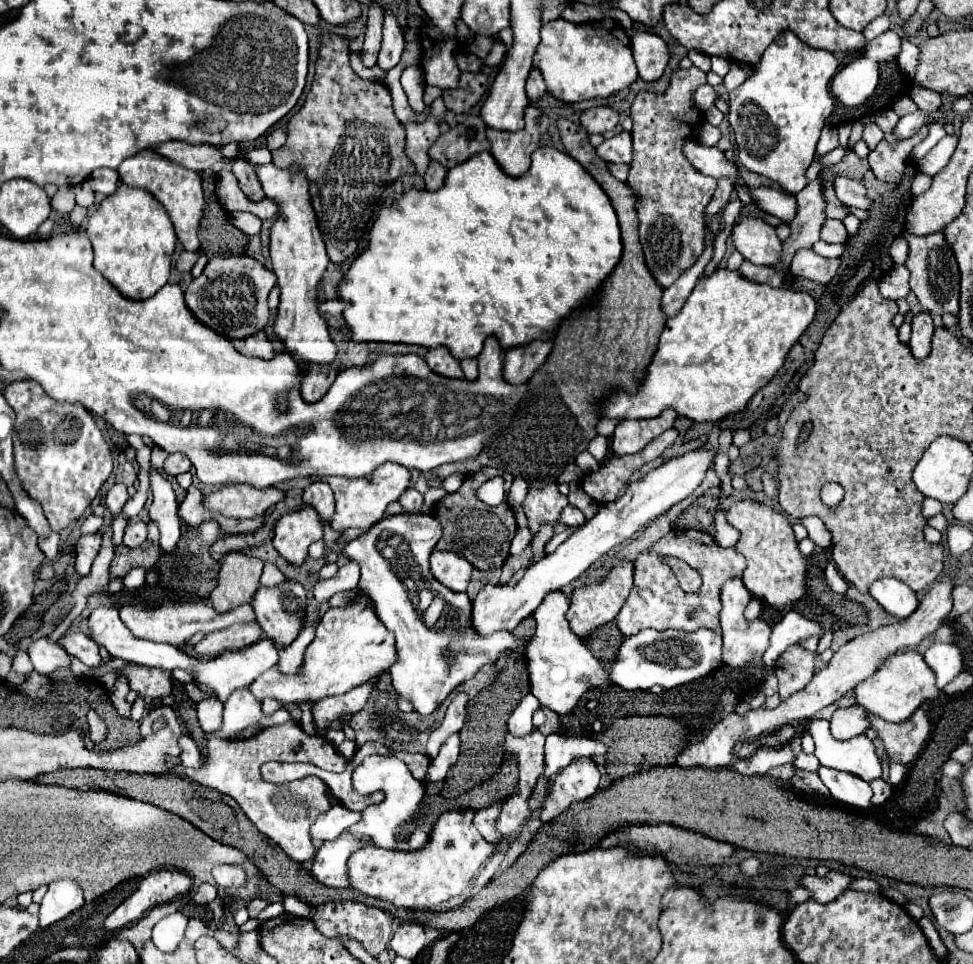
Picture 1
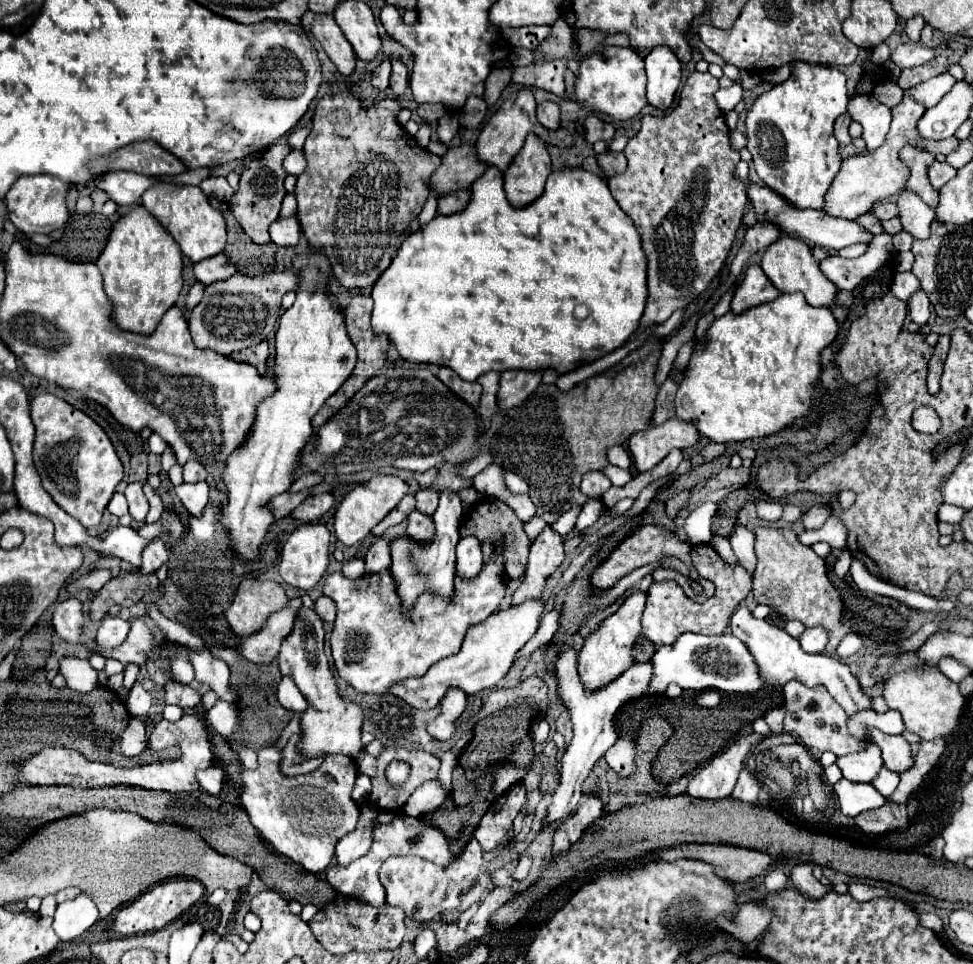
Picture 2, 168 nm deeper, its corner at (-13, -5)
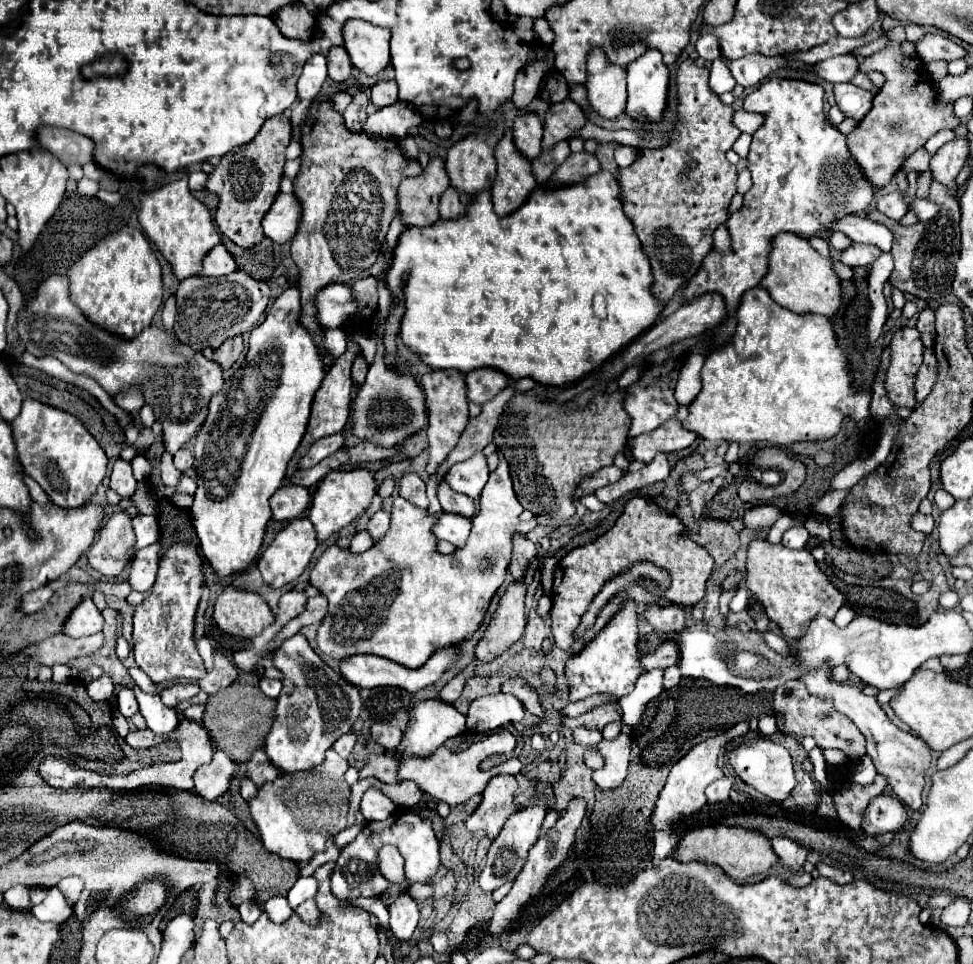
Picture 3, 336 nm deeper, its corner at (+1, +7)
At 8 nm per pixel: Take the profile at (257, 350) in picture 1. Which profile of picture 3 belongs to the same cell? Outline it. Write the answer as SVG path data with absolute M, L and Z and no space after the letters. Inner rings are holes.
M233 337L233 339L227 339L219 349L205 349L203 355L215 363L219 363L223 369L229 369L241 355L243 351L243 339L241 337Z

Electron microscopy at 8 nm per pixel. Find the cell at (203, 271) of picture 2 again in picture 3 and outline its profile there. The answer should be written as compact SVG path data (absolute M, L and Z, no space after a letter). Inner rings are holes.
M217 245L213 251L209 251L209 255L203 259L203 271L201 275L211 275L211 277L221 277L221 275L229 275L237 271L237 263L231 257L231 253L227 253L227 249L223 245Z

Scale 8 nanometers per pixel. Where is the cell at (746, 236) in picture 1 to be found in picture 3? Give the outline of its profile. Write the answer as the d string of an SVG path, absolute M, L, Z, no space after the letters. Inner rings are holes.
M781 233L773 239L773 249L769 255L769 271L761 281L773 301L787 307L793 313L817 313L833 317L841 307L841 281L833 269L829 257L819 255L805 237L795 233Z

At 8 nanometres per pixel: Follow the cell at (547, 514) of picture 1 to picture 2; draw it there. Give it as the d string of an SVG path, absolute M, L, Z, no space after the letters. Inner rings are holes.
M547 525L539 537L533 541L531 551L529 551L529 563L527 563L527 573L517 591L513 593L513 605L523 603L527 599L537 599L541 597L543 583L545 579L561 565L565 559L563 553L563 541L565 537L559 535L551 525Z

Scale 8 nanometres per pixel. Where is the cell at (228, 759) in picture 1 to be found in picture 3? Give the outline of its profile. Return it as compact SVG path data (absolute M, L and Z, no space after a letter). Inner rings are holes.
M329 749L319 767L293 775L281 775L259 789L257 797L249 801L249 811L259 827L261 841L267 851L273 851L279 857L295 863L309 861L315 853L325 851L327 839L343 831L347 825L345 817L351 797L351 787L343 779L347 769L349 761Z

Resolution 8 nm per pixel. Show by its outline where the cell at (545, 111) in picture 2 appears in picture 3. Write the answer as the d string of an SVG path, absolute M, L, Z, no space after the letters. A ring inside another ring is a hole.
M519 115L513 125L513 143L517 151L529 161L537 159L541 153L543 125L537 115Z

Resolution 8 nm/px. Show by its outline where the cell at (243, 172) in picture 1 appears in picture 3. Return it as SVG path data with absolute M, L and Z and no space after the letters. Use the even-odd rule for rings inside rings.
M275 115L269 119L257 137L247 143L245 147L237 147L225 155L215 171L207 179L207 189L215 195L219 195L219 207L215 213L215 223L219 231L231 239L235 245L241 245L245 249L261 243L263 227L261 219L269 211L271 203L275 201L279 193L279 183L283 177L283 165L285 165L285 149L291 141L291 121L289 117Z

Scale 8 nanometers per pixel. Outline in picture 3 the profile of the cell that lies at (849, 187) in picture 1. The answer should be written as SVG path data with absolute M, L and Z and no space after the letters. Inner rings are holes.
M889 193L883 197L877 197L877 209L895 221L901 221L905 217L905 213L909 211L899 193Z

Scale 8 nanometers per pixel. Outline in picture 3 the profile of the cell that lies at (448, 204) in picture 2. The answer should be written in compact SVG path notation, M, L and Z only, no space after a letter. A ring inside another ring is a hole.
M449 187L445 191L445 195L441 197L441 203L439 203L441 219L459 219L459 217L463 217L465 211L467 211L467 205L471 201L473 201L471 195L457 193L453 187Z

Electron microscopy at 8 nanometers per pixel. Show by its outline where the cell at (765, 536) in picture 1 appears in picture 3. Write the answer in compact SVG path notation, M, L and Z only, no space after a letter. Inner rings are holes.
M753 539L747 555L747 589L761 601L767 617L779 625L785 637L799 639L807 633L807 627L817 617L833 619L845 605L845 597L835 589L829 577L817 567L813 555L807 549L795 551L781 543L771 545L765 539Z

